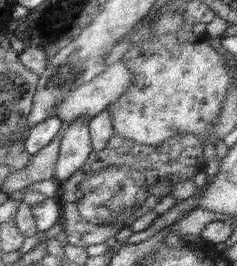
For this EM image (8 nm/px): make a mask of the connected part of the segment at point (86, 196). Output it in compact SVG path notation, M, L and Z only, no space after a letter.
M115 134L108 140L104 150L93 150L80 170L60 184L58 193L54 196L61 204L63 230L68 235L67 244L88 248L106 243L122 229L152 211L155 205L172 193L176 184L193 179L197 173L206 168L202 143L194 134L178 134L172 139L164 140L158 146L150 146Z

